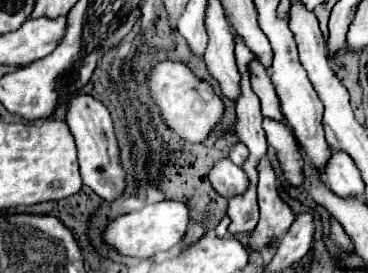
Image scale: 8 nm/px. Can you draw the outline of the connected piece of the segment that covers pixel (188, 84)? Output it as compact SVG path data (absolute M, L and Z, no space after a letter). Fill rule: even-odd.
M159 62L151 68L149 76L149 92L159 108L161 120L169 130L181 136L187 142L203 142L209 136L209 130L223 116L223 100L213 92L213 88L193 76L193 72L181 62Z

